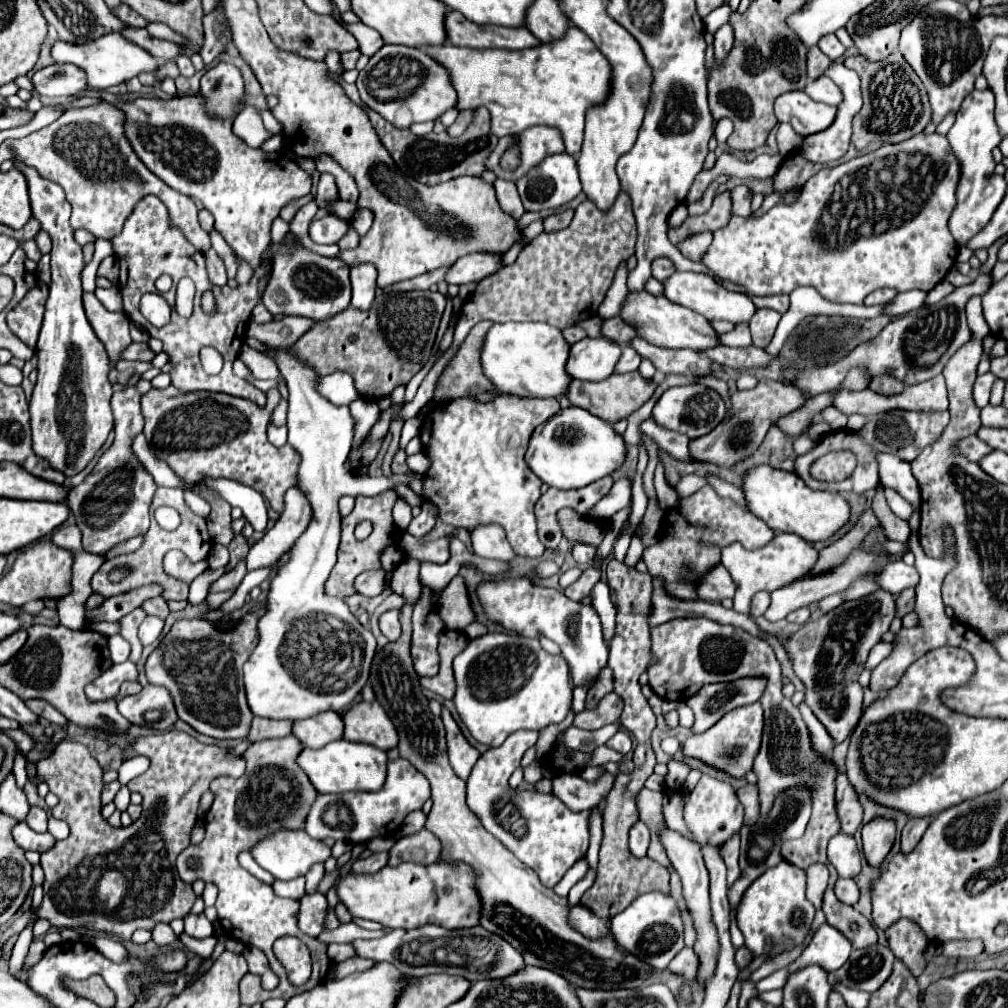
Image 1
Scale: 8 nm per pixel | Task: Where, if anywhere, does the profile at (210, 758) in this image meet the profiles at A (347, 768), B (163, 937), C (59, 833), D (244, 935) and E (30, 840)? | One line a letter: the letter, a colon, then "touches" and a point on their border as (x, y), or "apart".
A: apart
B: touches (158, 923)
C: touches (66, 824)
D: touches (231, 775)
E: touches (51, 848)

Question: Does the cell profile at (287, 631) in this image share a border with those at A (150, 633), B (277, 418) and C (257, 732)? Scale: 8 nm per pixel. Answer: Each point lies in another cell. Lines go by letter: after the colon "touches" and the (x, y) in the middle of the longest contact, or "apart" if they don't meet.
A: apart
B: touches (286, 413)
C: touches (273, 719)

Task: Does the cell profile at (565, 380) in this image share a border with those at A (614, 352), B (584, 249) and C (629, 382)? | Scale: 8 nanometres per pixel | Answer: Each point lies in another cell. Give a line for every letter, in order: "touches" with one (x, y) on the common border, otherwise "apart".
A: touches (566, 364)
B: touches (530, 321)
C: touches (569, 387)

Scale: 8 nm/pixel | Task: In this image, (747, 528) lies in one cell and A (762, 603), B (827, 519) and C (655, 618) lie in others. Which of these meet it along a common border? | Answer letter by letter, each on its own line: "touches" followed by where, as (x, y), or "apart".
A: touches (764, 545)
B: touches (764, 522)
C: touches (669, 592)

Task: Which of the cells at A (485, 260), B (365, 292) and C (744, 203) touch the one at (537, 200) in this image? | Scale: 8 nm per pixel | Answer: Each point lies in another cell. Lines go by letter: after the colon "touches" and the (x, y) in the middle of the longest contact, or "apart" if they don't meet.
A: apart
B: apart
C: apart

